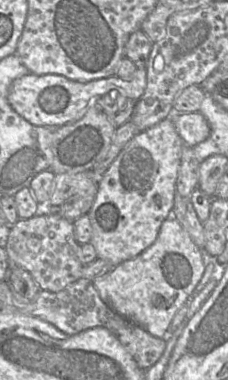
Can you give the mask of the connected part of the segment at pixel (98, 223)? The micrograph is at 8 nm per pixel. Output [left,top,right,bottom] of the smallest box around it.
[86,116,184,265]

